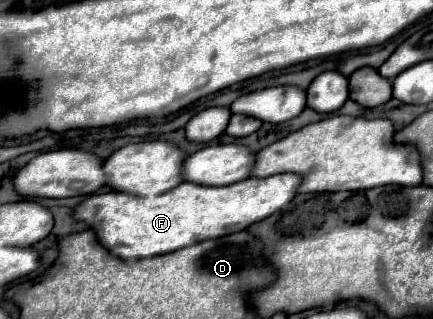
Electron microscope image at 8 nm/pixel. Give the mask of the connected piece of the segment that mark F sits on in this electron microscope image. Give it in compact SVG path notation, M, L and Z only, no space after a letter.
M276 174L268 178L248 178L240 184L228 184L228 188L200 188L200 184L180 184L160 196L132 196L126 192L104 192L88 196L76 210L76 220L86 222L96 230L98 240L118 258L150 258L170 254L180 248L192 246L200 240L228 236L232 232L246 230L254 222L260 222L284 204L288 204L302 180L296 174Z

